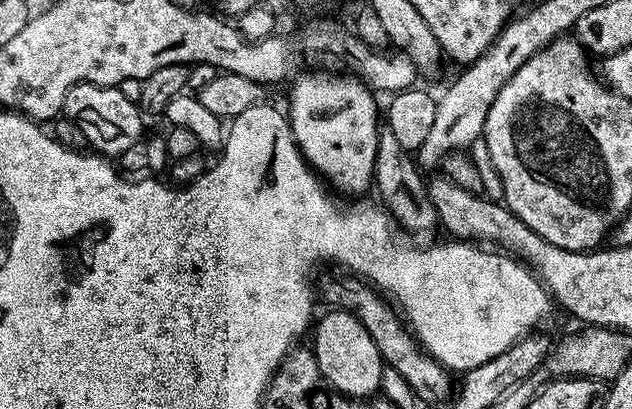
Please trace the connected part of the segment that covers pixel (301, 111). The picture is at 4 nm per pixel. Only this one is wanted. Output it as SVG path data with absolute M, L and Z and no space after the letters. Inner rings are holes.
M344 72L304 73L308 74L301 73L291 83L286 109L296 147L305 162L333 191L356 194L352 196L367 195L364 193L373 185L376 172L376 149L382 145L382 138L376 131L373 91L359 78Z

